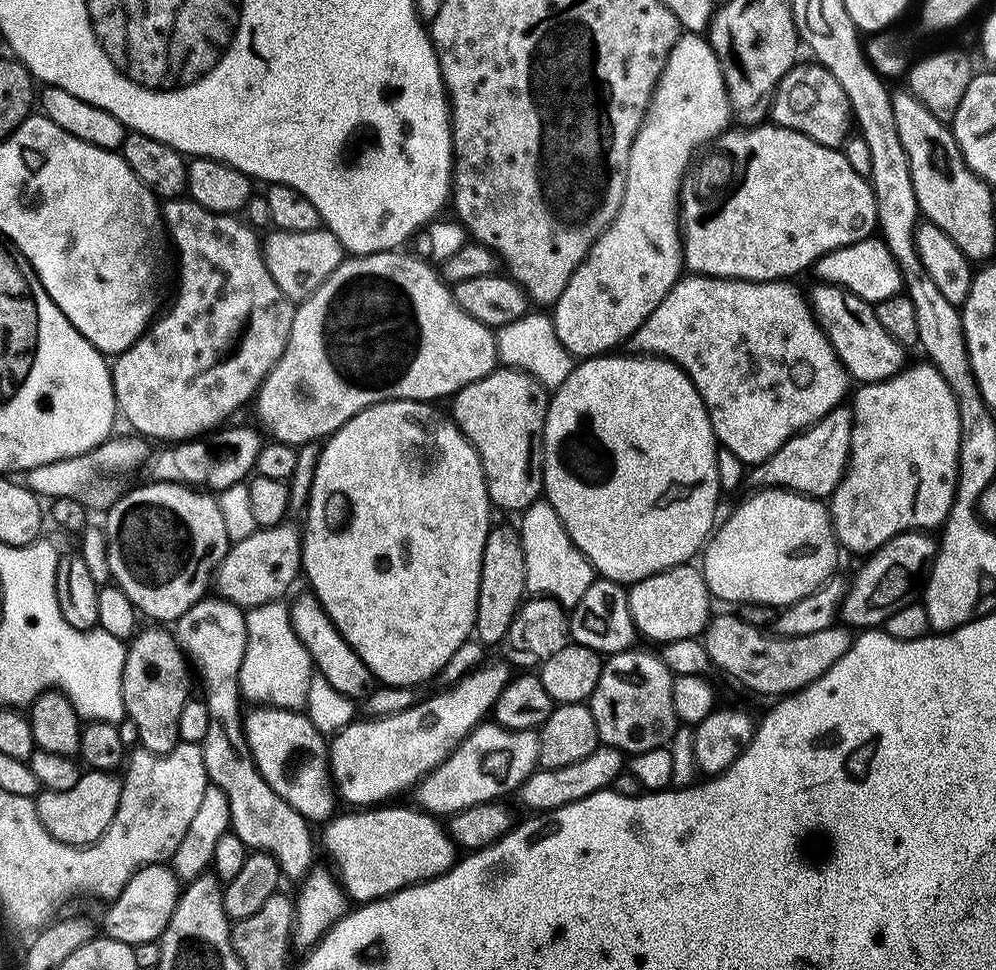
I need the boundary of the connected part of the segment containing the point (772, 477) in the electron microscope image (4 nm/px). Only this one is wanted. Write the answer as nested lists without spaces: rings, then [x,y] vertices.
[[[841,406],[830,410],[818,422],[814,422],[808,428],[791,436],[779,445],[777,452],[772,452],[756,469],[749,471],[746,476],[747,483],[761,488],[786,488],[790,492],[799,492],[801,496],[811,496],[813,498],[831,497],[832,491],[840,485],[840,480],[844,476],[844,471],[848,469],[848,455],[852,452],[852,410],[851,407]]]

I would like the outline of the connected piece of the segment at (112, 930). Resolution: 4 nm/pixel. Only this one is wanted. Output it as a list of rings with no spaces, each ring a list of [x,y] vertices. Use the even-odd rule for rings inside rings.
[[[147,864],[145,868],[132,873],[130,882],[118,894],[115,900],[107,905],[104,912],[103,935],[109,940],[123,944],[145,944],[151,940],[159,941],[166,930],[170,914],[176,909],[178,899],[178,878],[171,867],[164,864]]]

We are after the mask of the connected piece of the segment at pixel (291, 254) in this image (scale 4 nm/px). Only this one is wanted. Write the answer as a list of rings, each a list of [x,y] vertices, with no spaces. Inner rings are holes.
[[[321,226],[305,232],[281,232],[272,230],[263,237],[264,261],[270,270],[270,278],[287,300],[299,302],[305,300],[346,258],[346,253],[338,238],[327,228]],[[268,236],[268,237],[267,237]]]

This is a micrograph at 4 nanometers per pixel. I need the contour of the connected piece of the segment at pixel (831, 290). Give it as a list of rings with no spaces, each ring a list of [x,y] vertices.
[[[817,283],[815,287],[812,296],[810,295],[812,314],[816,317],[816,323],[828,335],[828,341],[834,346],[838,358],[853,381],[877,384],[879,380],[888,380],[904,369],[905,345],[895,340],[886,330],[886,326],[882,326],[873,305],[832,284]]]

